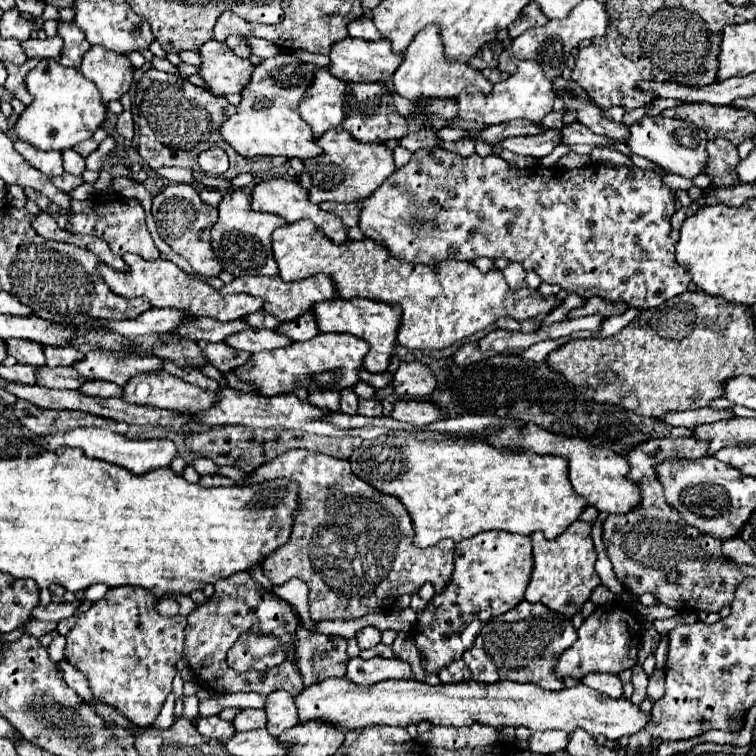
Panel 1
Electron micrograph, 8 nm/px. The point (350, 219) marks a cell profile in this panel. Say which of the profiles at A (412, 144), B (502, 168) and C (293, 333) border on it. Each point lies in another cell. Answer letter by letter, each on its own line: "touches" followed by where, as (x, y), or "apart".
A: apart
B: touches (358, 213)
C: apart

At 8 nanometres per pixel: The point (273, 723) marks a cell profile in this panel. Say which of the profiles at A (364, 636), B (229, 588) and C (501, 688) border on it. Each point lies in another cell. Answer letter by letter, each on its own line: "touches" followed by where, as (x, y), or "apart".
A: apart
B: touches (281, 689)
C: touches (296, 709)

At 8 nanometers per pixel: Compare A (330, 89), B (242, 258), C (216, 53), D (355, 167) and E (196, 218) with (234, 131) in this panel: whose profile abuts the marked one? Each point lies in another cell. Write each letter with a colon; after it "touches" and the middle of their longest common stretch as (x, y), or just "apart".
A: touches (300, 101)
B: apart
C: touches (248, 81)
D: touches (319, 147)
E: apart

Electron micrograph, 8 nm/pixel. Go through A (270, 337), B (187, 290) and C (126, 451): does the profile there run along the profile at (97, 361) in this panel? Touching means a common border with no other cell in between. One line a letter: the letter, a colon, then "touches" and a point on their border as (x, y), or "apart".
A: apart
B: apart
C: apart

